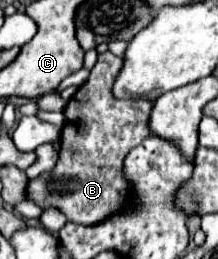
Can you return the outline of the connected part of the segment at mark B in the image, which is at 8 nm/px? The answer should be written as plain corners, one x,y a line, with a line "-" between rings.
111,51
99,55
87,83
77,89
65,107
65,127
61,133
57,167
33,179
27,189
27,199
33,199
43,209
57,207
69,221
79,225
103,223
131,205
131,183
123,175
123,161
129,149
151,135
149,115
153,101
117,99
111,91
121,67
123,59
115,57

